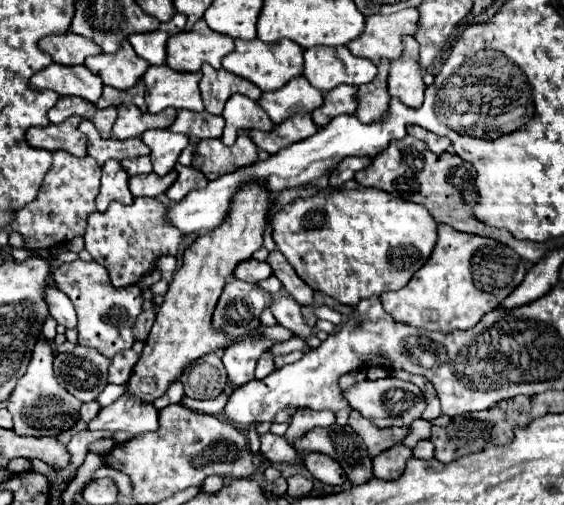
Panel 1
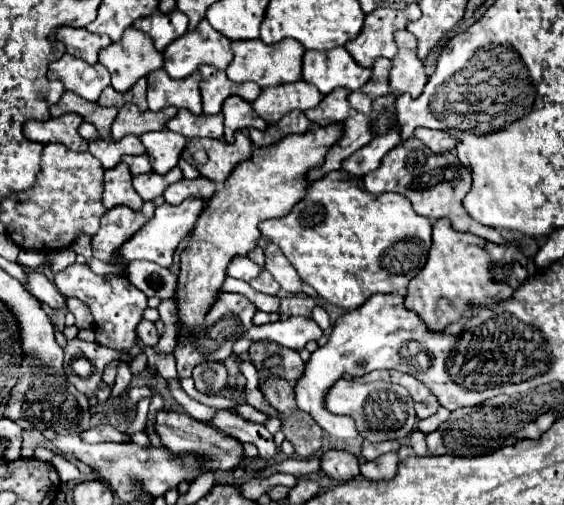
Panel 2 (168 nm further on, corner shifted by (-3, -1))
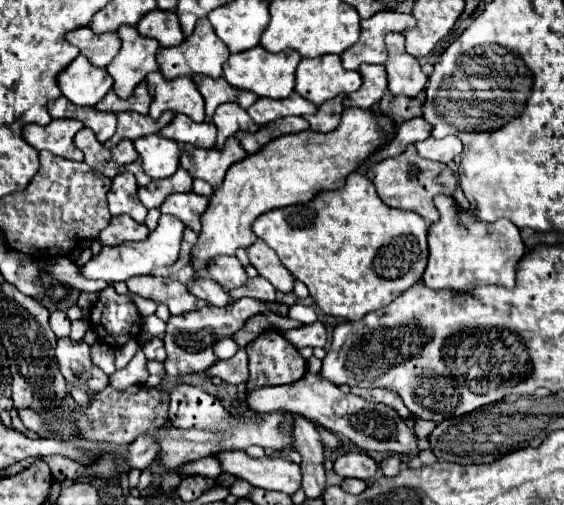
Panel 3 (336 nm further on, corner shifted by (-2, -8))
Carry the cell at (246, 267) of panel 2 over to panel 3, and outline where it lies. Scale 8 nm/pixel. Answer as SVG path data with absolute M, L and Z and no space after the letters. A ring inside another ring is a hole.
M221 256L221 258L215 258L215 262L209 264L207 268L209 276L219 282L225 290L233 290L237 286L243 286L249 278L247 278L247 272L245 268L241 266L241 262L235 258L235 256Z

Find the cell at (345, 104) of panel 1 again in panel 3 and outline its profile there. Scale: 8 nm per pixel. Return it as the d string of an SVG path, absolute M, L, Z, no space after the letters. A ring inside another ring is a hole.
M339 94L333 100L321 104L317 114L313 114L307 120L311 124L311 130L315 130L315 132L331 132L331 130L335 130L339 126L341 114L343 114L343 94Z

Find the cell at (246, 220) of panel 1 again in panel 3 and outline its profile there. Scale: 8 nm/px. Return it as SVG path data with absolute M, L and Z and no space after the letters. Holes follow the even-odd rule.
M347 108L339 128L333 132L321 134L305 130L303 134L287 134L283 138L275 138L275 142L269 142L257 154L235 162L235 166L227 170L223 184L215 188L209 206L203 212L199 240L191 250L191 266L195 274L199 276L205 272L213 258L235 256L239 248L249 248L255 244L257 236L251 226L261 214L275 208L309 202L323 190L341 188L345 178L355 172L371 152L389 142L393 134L395 126L391 126L387 118L375 118L371 110Z

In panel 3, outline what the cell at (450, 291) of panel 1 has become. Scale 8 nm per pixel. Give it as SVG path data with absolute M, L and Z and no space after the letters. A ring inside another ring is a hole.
M437 196L435 206L441 218L429 226L429 262L423 274L423 284L433 290L449 288L457 292L473 290L479 284L513 288L521 248L525 252L519 228L509 220L497 220L493 224L475 220L461 212L457 202L449 196Z

